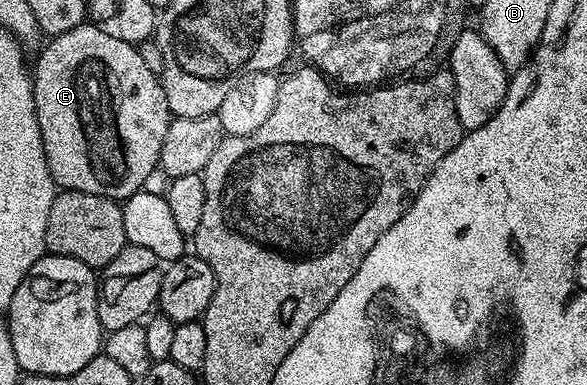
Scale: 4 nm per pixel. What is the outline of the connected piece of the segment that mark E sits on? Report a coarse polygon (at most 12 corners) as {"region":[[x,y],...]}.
{"region":[[85,22],[32,89],[57,189],[123,202],[170,113],[139,47]]}

